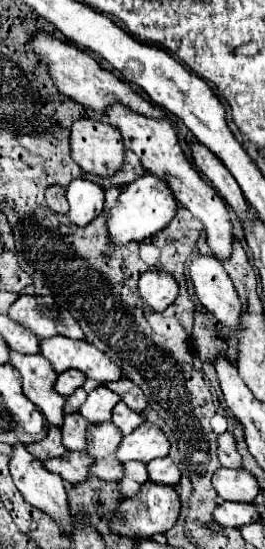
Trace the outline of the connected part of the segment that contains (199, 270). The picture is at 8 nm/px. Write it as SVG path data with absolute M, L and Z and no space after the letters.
M197 253L189 263L189 279L199 303L227 327L239 325L239 297L231 279L221 269L223 265L213 255Z

